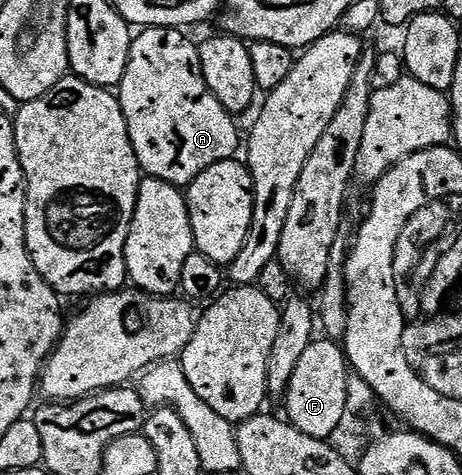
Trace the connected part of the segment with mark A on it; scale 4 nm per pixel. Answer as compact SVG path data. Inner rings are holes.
M143 28L131 39L128 66L116 95L128 126L130 141L138 159L138 167L147 177L163 180L185 189L208 166L235 159L240 152L238 124L227 108L220 106L216 94L204 82L198 44L190 41L185 31L176 28Z

